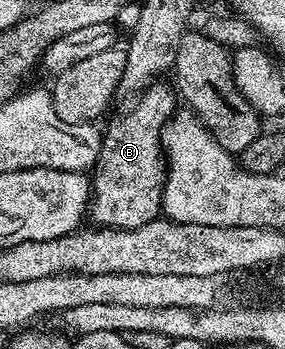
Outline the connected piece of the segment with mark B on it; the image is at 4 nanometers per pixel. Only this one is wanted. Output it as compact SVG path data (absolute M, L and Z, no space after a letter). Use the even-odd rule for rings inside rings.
M158 85L147 86L134 103L139 102L119 122L112 123L110 131L102 138L100 160L92 167L88 207L89 221L94 221L91 223L95 227L131 230L159 217L162 201L160 171L164 166L164 158L160 153L162 127L166 125L170 115L175 113L176 98L169 85Z

